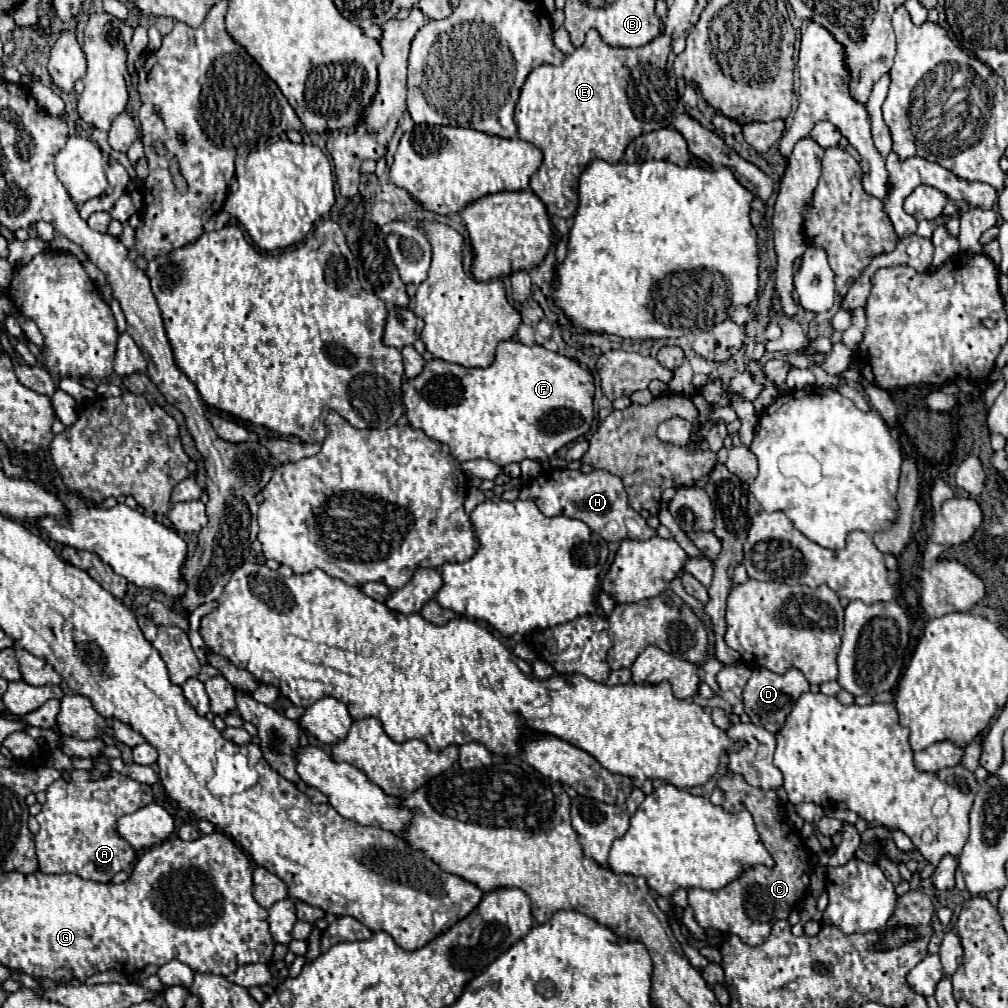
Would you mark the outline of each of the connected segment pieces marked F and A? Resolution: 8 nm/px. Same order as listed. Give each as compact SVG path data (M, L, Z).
M507 340L507 342L501 342L497 346L497 352L495 352L495 360L491 366L487 368L465 368L465 366L459 366L459 364L449 364L445 360L429 360L423 368L423 372L417 376L417 378L411 378L411 380L405 380L403 382L403 396L401 396L401 404L405 406L405 416L409 420L409 424L415 428L415 430L423 430L429 438L437 440L437 442L443 442L449 446L451 450L451 456L457 458L459 462L465 462L465 460L473 460L473 458L487 458L499 466L507 466L511 462L521 462L525 458L529 460L545 460L549 456L553 456L559 448L567 446L569 442L581 438L591 422L593 422L593 392L595 392L595 386L593 386L593 376L581 368L577 362L565 358L565 356L559 356L555 352L549 352L545 350L543 346L525 346L517 340Z
M73 770L71 782L55 780L47 790L47 802L37 814L39 832L35 834L39 870L43 874L79 874L85 880L111 882L121 870L131 870L135 852L115 832L115 820L153 802L153 790L129 776L113 772L109 780L91 782L87 770Z

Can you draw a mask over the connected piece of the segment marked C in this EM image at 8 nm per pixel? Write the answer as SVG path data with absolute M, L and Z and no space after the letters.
M723 774L717 780L717 788L723 790L725 802L723 810L729 814L737 814L747 810L757 826L759 836L763 836L763 844L775 860L775 866L767 868L763 864L749 866L721 890L709 892L703 888L689 888L689 906L695 910L695 920L701 928L715 928L725 934L739 936L749 946L763 944L771 928L777 920L787 920L791 910L797 906L809 890L809 878L813 872L813 864L809 860L811 852L807 850L799 830L787 818L787 810L783 802L777 798L775 790L763 790L759 786L747 784L741 774Z

